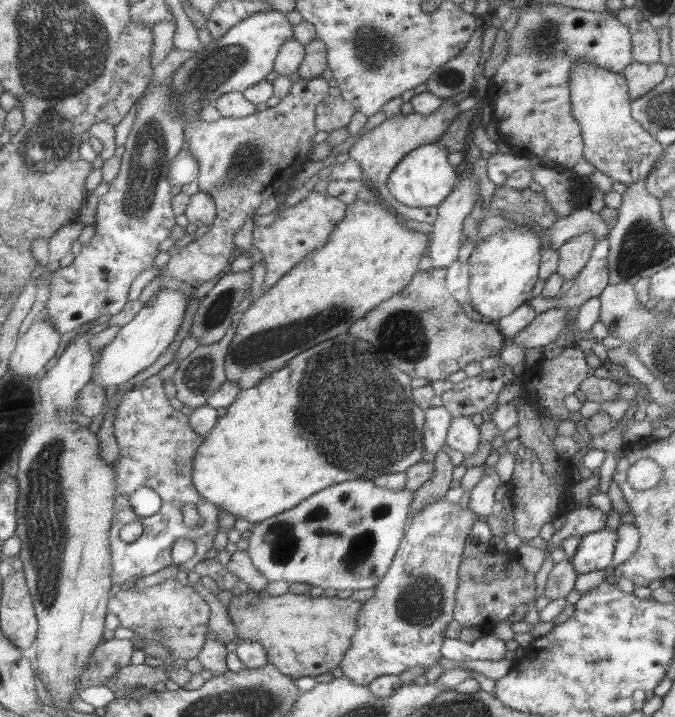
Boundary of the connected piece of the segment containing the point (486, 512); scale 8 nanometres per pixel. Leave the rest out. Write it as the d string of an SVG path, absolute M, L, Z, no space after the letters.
M488 468L483 473L479 481L469 491L469 511L472 511L480 519L484 519L491 515L491 507L495 503L493 496L495 488L502 484L498 474Z

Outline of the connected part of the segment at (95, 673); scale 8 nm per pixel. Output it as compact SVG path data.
M107 640L94 653L89 668L79 676L79 687L99 686L107 684L113 675L129 666L136 654L135 642L129 640Z

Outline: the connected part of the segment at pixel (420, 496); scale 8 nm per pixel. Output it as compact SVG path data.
M445 450L439 451L435 456L432 456L435 463L435 472L433 476L423 484L415 494L415 500L412 504L410 517L423 510L434 501L443 498L451 490L451 480L453 480L453 470L455 464L451 462L451 458Z

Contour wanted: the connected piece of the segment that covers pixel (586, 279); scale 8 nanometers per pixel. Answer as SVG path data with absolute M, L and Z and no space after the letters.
M606 238L595 241L590 257L576 274L565 294L558 294L553 298L543 298L543 296L537 295L529 298L529 306L537 314L550 310L550 308L579 309L587 299L599 296L599 293L608 285L609 249Z

